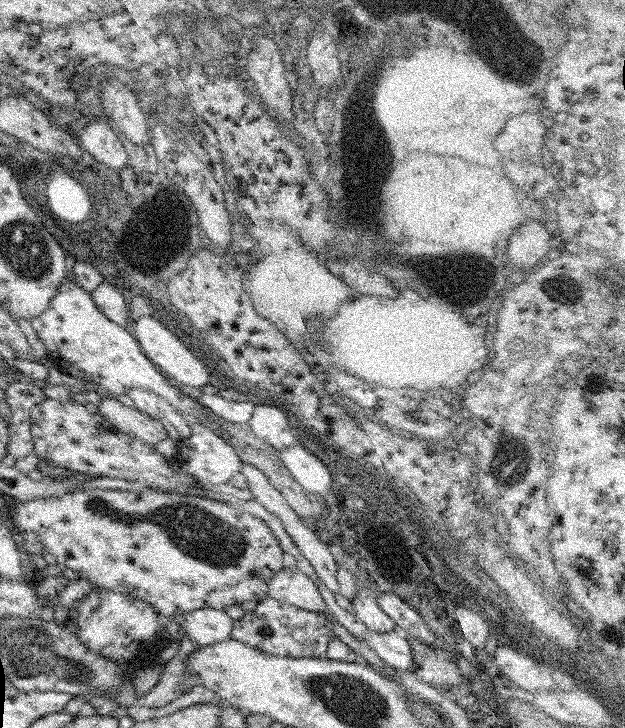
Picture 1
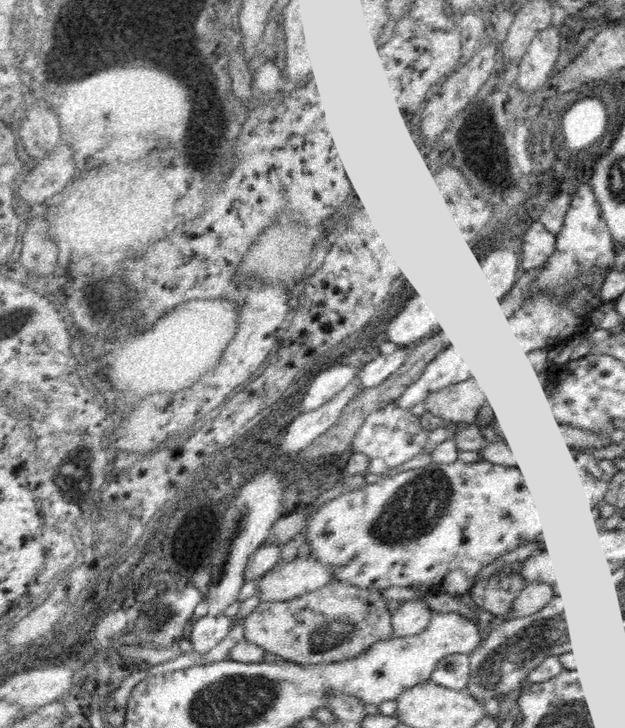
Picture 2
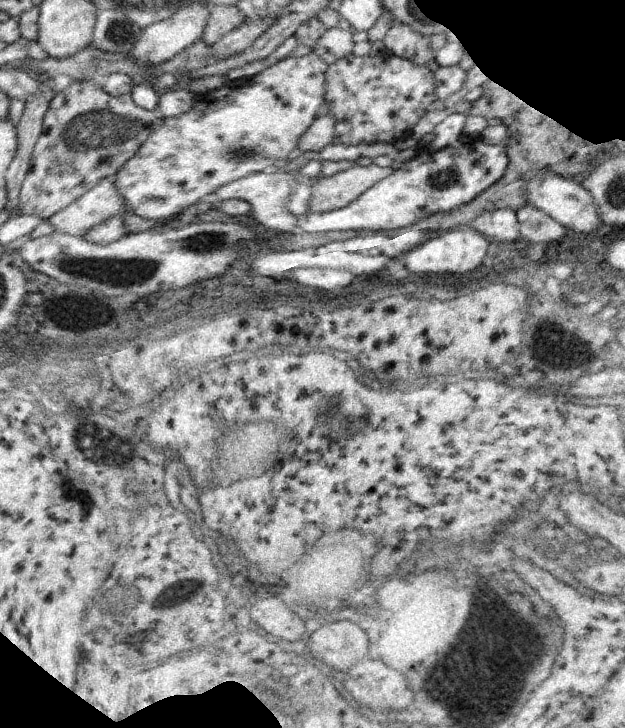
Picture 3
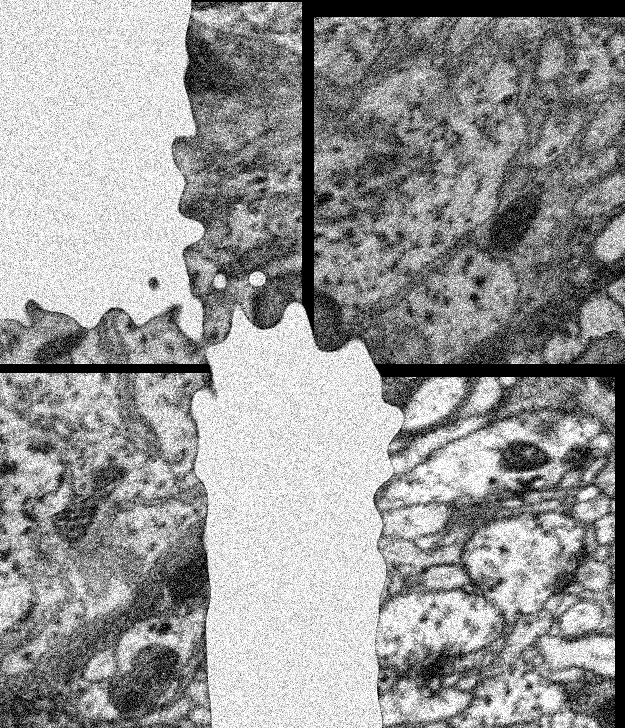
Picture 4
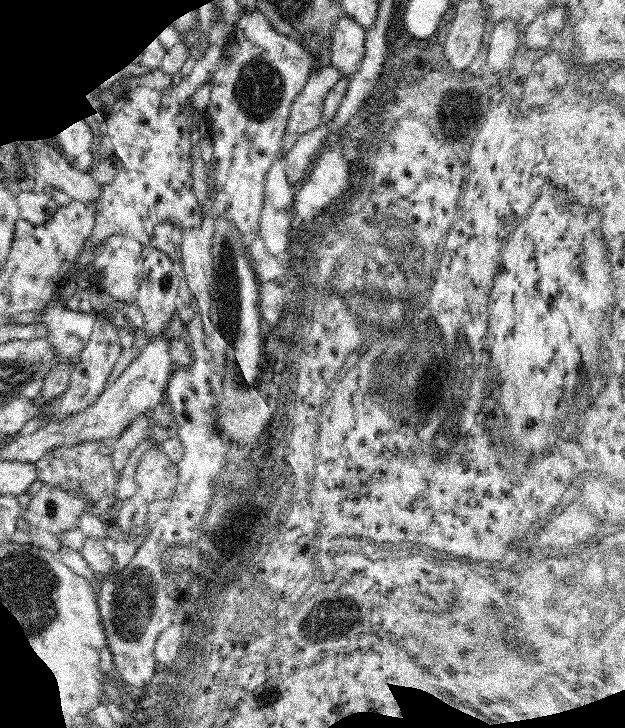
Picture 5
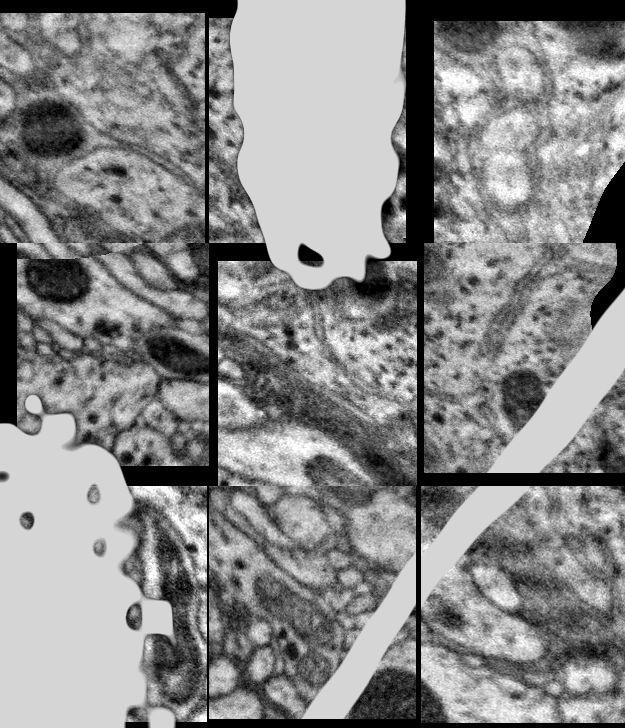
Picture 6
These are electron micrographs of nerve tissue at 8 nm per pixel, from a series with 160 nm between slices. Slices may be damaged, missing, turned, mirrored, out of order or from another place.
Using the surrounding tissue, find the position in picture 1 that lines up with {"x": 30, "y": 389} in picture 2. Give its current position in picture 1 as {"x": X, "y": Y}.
{"x": 553, "y": 355}

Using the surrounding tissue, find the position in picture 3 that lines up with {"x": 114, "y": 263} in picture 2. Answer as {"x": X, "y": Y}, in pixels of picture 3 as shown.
{"x": 288, "y": 542}

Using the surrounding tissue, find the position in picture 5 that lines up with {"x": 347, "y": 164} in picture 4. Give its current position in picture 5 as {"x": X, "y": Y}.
{"x": 545, "y": 275}

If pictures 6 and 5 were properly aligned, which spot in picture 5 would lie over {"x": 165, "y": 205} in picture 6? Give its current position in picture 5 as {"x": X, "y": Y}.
{"x": 426, "y": 204}

